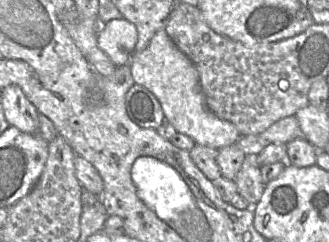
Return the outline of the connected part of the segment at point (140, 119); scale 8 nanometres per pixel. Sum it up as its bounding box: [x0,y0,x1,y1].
[126,83,166,129]

